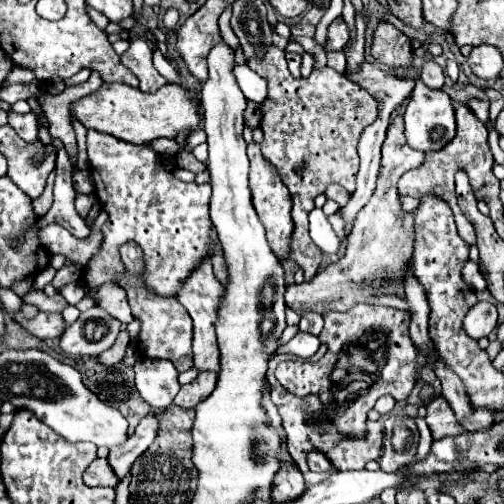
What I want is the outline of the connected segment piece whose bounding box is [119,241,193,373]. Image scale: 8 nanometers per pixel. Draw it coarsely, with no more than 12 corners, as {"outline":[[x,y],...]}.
{"outline":[[123,249],[119,285],[141,321],[141,355],[191,369],[193,325],[175,297],[143,285],[143,252]]}

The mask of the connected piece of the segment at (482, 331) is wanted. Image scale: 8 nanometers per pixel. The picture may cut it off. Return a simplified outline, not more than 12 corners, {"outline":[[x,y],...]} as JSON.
{"outline":[[479,301],[463,329],[475,341],[497,327],[497,309]]}

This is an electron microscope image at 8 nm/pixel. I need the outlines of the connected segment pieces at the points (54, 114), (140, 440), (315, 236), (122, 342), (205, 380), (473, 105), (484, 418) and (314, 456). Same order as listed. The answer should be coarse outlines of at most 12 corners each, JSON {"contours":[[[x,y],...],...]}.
{"contours":[[[97,73],[59,95],[39,97],[49,131],[77,159],[75,131],[65,123],[69,105],[103,85]],[[149,413],[135,433],[109,449],[109,465],[119,481],[147,451],[157,433]],[[321,209],[309,213],[313,243],[323,253],[341,247],[327,215]],[[121,331],[115,345],[97,357],[101,365],[113,367],[123,359],[127,333]],[[217,373],[181,387],[173,405],[193,409],[215,389]],[[478,99],[468,107],[483,123],[489,119],[489,102]],[[478,409],[469,421],[465,429],[487,429],[496,420],[492,412]],[[319,451],[307,455],[311,471],[335,471]]]}

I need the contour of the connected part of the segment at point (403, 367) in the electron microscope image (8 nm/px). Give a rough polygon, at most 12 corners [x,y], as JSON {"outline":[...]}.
{"outline":[[327,311],[315,363],[283,361],[293,395],[319,395],[335,427],[363,435],[381,395],[415,387],[409,315]]}

